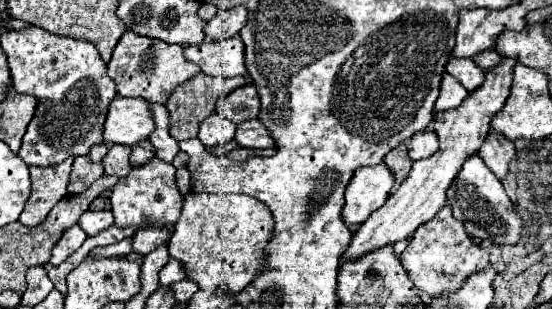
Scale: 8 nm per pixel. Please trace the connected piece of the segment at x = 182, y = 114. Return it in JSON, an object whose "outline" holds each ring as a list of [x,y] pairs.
{"outline":[[[200,72],[200,74],[192,76],[190,80],[186,80],[184,84],[176,86],[172,90],[168,102],[164,104],[168,108],[168,114],[170,114],[170,136],[178,142],[188,140],[188,138],[196,138],[200,122],[216,110],[218,98],[222,98],[226,92],[236,90],[238,86],[244,86],[244,84],[248,84],[248,80],[242,76],[238,76],[238,78],[224,78],[224,76],[214,78],[214,76],[206,76]]]}

